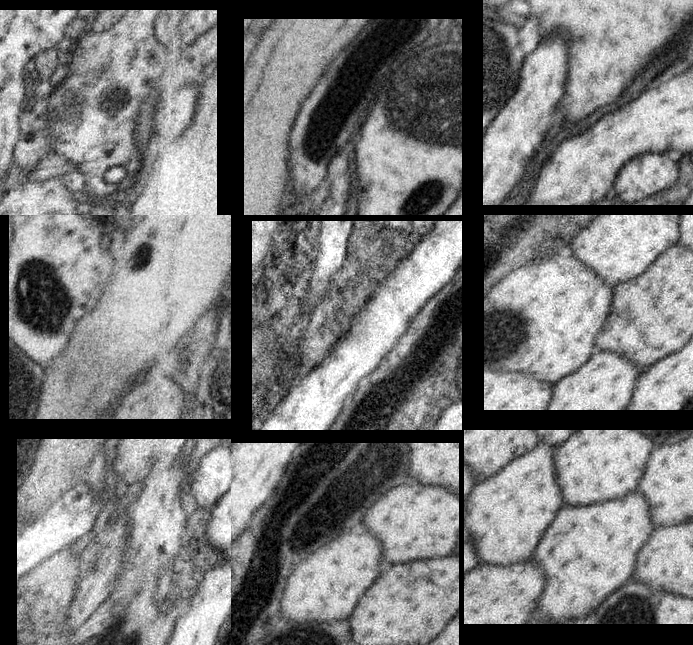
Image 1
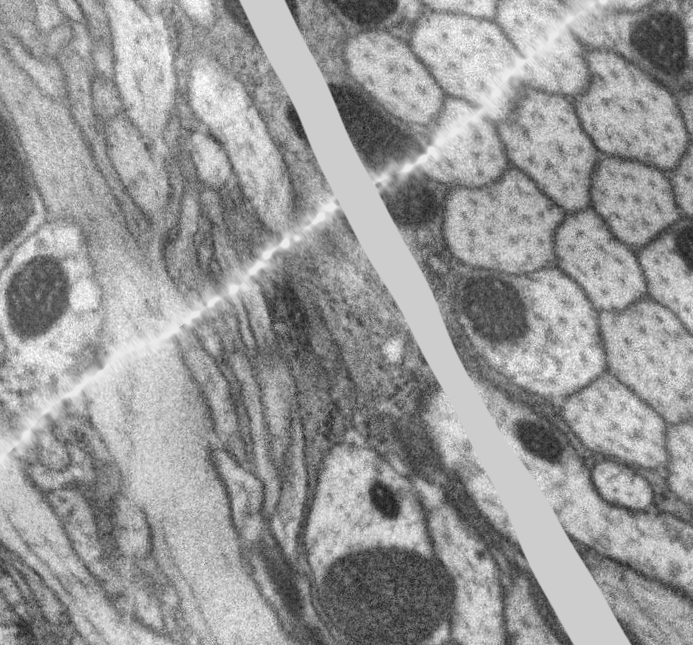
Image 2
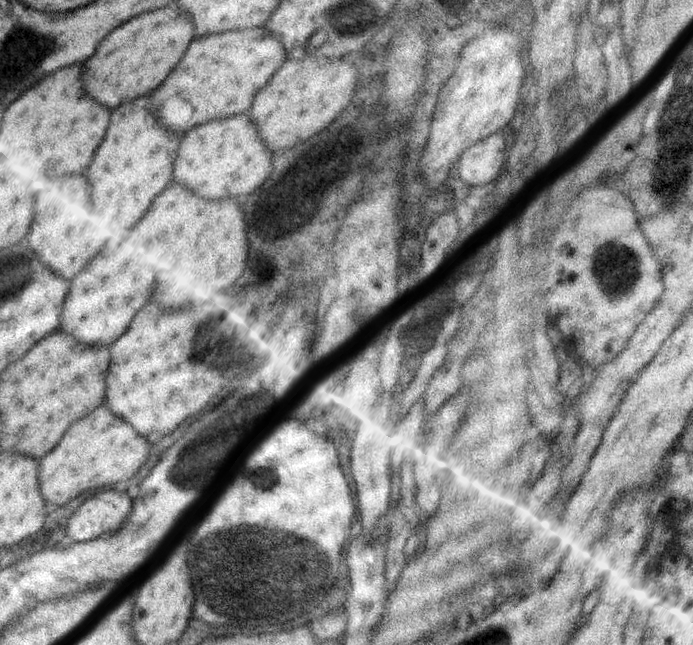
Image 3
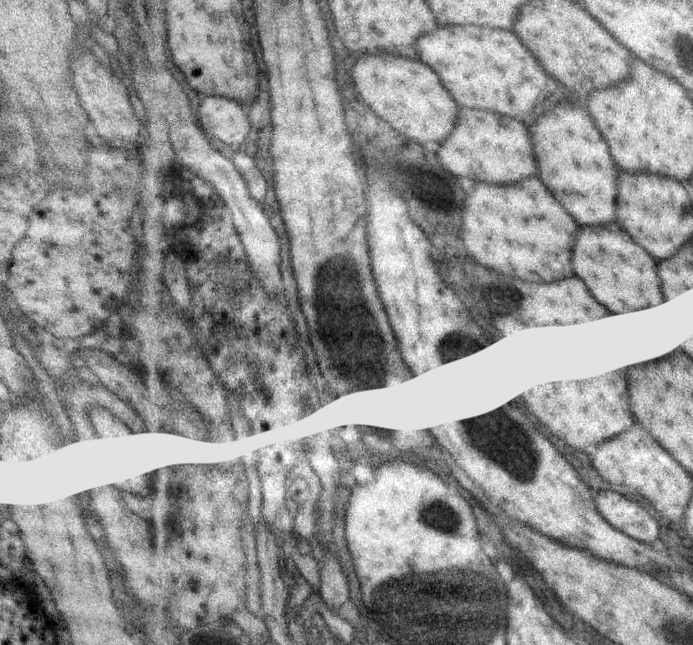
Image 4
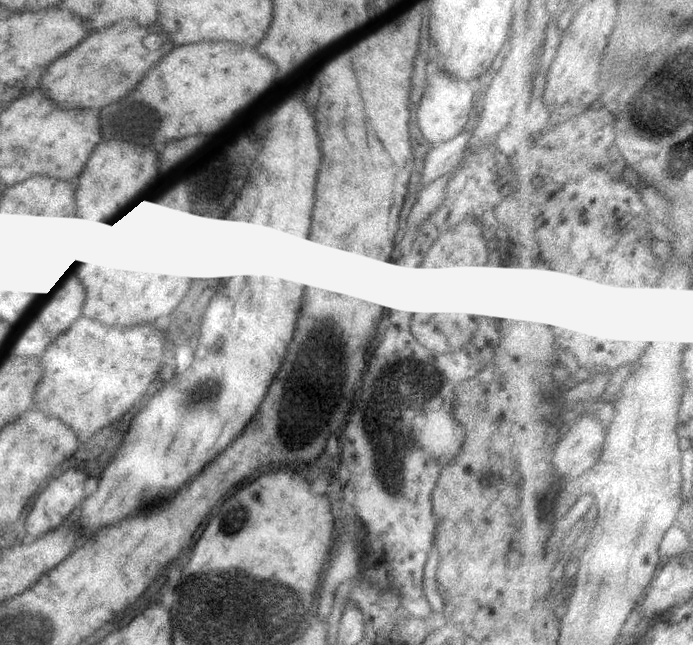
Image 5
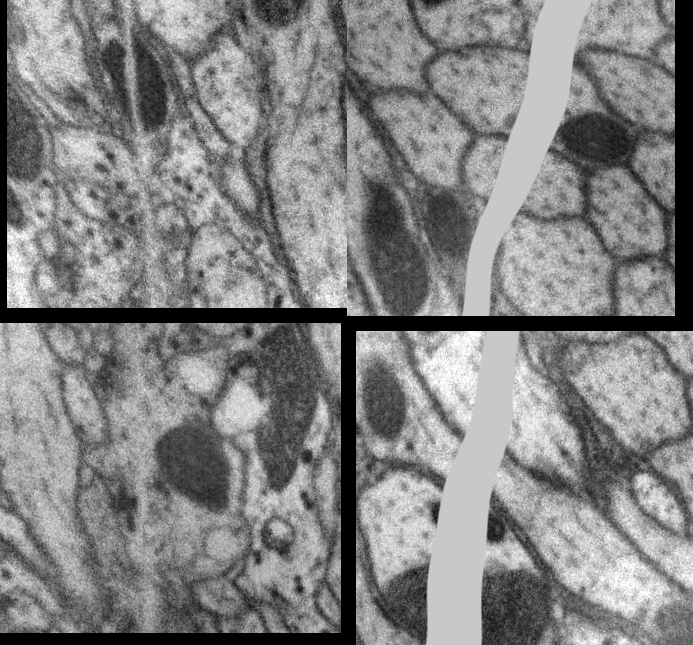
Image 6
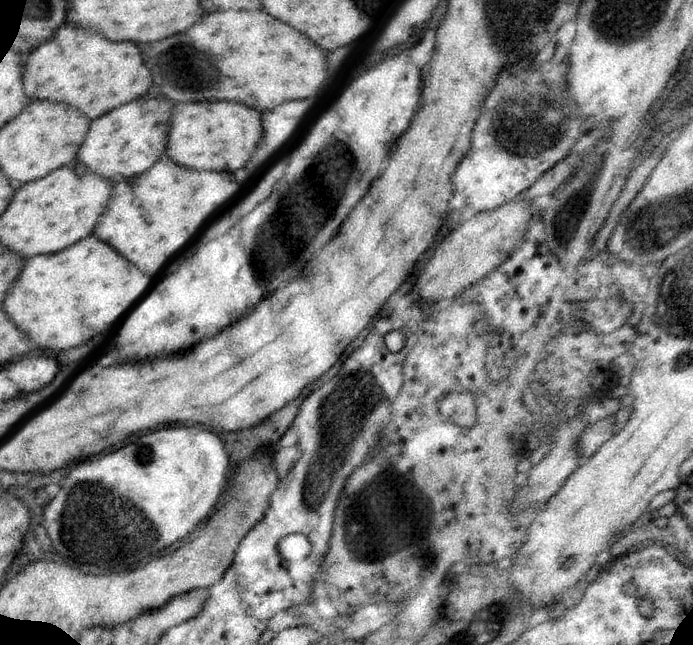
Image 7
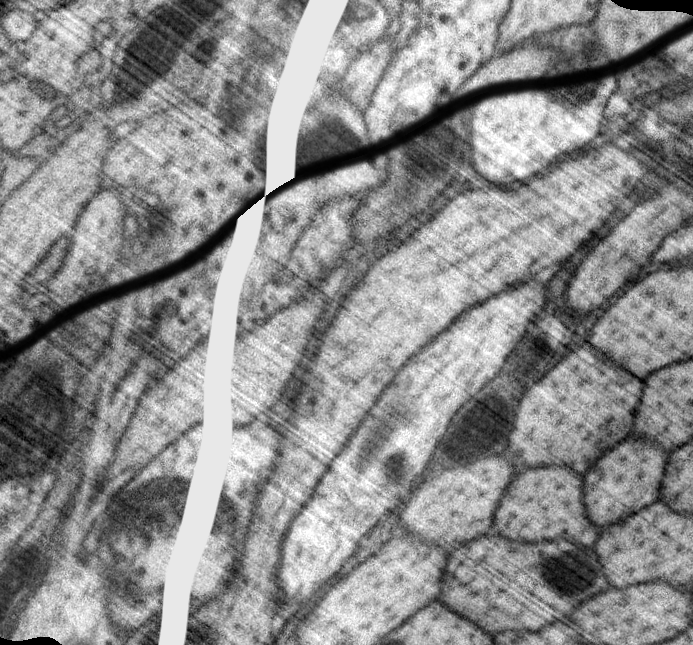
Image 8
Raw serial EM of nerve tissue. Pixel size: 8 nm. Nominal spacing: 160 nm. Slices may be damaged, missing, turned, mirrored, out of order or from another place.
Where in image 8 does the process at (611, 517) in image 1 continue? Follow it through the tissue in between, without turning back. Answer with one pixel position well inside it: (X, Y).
(657, 543)

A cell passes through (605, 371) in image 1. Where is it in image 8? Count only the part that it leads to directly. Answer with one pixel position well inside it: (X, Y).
(675, 403)

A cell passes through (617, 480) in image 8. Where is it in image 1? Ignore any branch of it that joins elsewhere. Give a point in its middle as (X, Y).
(508, 514)

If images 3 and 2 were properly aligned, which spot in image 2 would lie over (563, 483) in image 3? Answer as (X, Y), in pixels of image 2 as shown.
(80, 517)

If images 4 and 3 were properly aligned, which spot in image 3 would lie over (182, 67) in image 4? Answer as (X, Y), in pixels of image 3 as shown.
(517, 91)

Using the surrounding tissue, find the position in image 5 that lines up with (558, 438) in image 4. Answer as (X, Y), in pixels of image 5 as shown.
(131, 416)

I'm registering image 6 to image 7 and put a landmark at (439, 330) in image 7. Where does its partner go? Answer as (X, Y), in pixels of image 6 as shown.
(239, 276)

